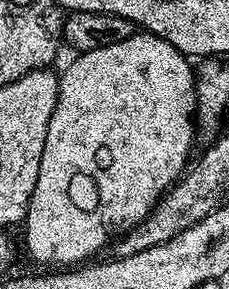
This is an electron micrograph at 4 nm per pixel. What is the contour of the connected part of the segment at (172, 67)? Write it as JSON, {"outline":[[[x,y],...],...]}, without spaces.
{"outline":[[[137,32],[130,35],[126,40],[118,40],[117,42],[111,42],[105,46],[99,46],[93,50],[85,50],[75,55],[76,59],[65,68],[64,74],[59,75],[60,79],[60,91],[58,92],[58,104],[54,104],[54,116],[50,116],[50,124],[46,128],[46,144],[42,148],[42,160],[38,164],[38,184],[34,184],[34,192],[30,196],[30,204],[28,205],[28,215],[24,217],[22,223],[22,229],[24,229],[24,246],[28,249],[28,254],[36,262],[41,262],[41,267],[44,268],[72,268],[77,264],[87,263],[89,260],[95,259],[96,254],[104,245],[107,247],[120,238],[121,235],[131,232],[136,226],[142,224],[148,216],[150,216],[152,209],[155,208],[160,202],[160,198],[163,197],[168,190],[171,190],[174,185],[181,179],[185,173],[186,167],[189,165],[188,153],[192,150],[192,126],[194,130],[194,119],[196,118],[196,84],[198,81],[197,75],[192,75],[193,63],[182,52],[178,52],[178,48],[174,48],[174,44],[170,44],[166,40],[162,40],[158,36],[149,34],[147,32]]]}

